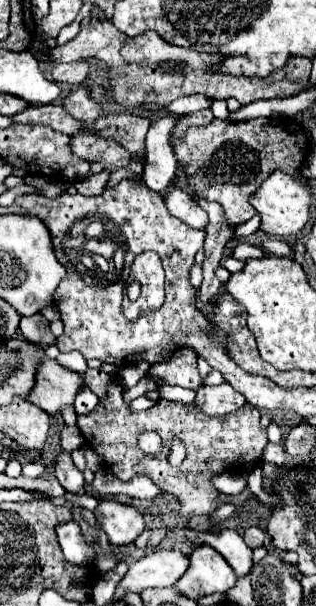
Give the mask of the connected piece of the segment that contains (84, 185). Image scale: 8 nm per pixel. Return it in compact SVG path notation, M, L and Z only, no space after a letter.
M104 169L104 171L102 171L100 175L96 175L96 177L84 177L84 179L76 181L74 187L76 187L78 193L82 193L82 195L100 195L100 193L104 191L104 187L106 187L108 175L110 175L110 173Z

